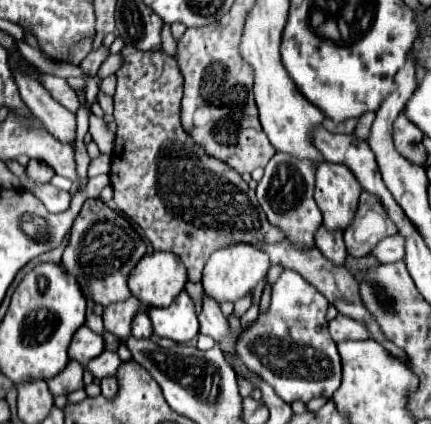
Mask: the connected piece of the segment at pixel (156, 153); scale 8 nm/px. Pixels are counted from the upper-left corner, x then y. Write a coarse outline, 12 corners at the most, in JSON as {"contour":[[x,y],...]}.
{"contour":[[125,46],[109,176],[117,208],[199,282],[235,242],[297,270],[381,334],[355,276],[295,250],[233,168],[179,122],[183,76]]}

